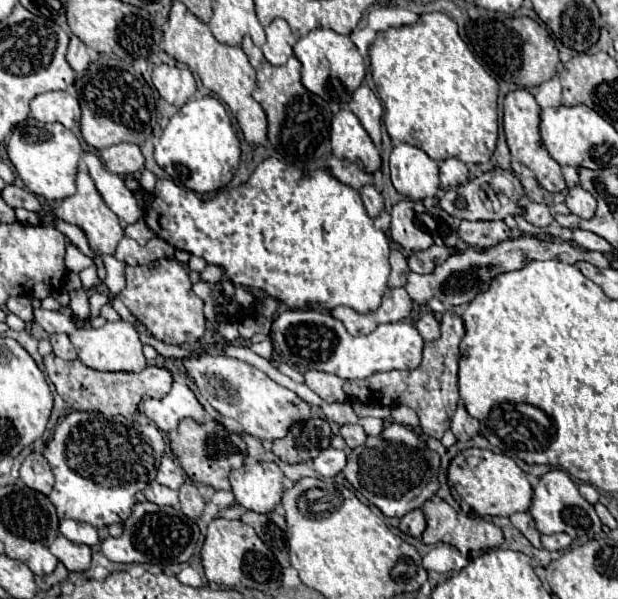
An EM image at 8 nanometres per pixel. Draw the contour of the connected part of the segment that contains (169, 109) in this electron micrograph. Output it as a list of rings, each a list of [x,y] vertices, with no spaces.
[[[195,79],[193,97],[179,109],[160,95],[156,109],[161,120],[151,125],[156,136],[154,159],[175,183],[181,181],[181,185],[191,191],[209,193],[225,187],[233,179],[239,167],[241,145],[225,107],[215,97],[202,95],[197,86]]]

